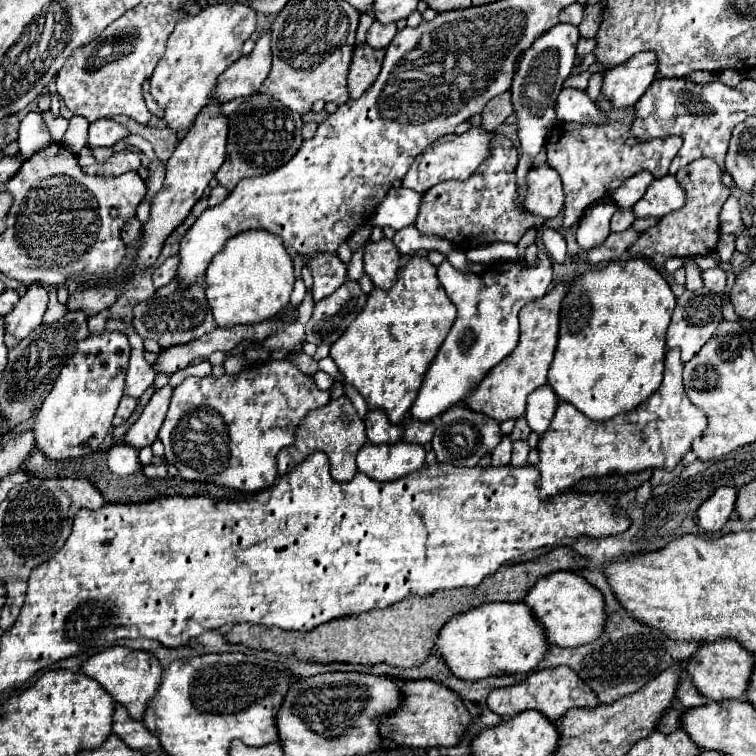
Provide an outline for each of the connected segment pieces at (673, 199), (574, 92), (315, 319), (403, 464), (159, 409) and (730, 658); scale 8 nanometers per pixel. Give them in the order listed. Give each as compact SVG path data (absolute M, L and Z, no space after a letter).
M667 174L655 180L647 188L645 196L635 206L631 206L631 210L637 218L649 218L649 216L661 218L673 210L679 210L683 204L685 204L683 188L677 184L675 176Z
M563 88L557 98L557 120L563 122L579 122L585 126L597 126L607 122L607 114L597 110L597 106L589 100L585 90Z
M347 280L331 296L315 304L313 316L305 326L307 342L333 344L357 318L367 302L367 294L357 280Z
M409 442L395 446L365 444L357 452L357 468L373 480L391 482L399 480L425 466L425 448Z
M163 386L163 388L159 388L153 394L153 398L149 400L149 404L141 412L139 420L125 434L125 438L123 438L125 444L141 450L145 446L151 446L157 440L157 432L159 432L159 428L161 428L161 424L165 420L167 408L169 408L171 392L173 392L171 386Z
M725 638L703 644L687 664L687 672L691 674L691 680L695 682L697 690L707 700L715 700L715 702L731 700L731 698L743 700L747 696L747 678L751 678L751 666L755 666L755 656L747 654L747 650L739 646L739 642Z

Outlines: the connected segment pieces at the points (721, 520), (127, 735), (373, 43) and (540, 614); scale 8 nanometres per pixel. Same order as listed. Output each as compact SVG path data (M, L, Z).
M723 486L717 488L707 502L703 502L703 506L697 510L697 526L703 530L703 534L715 534L725 526L735 508L735 498L737 490Z
M115 706L115 716L113 716L113 732L125 740L127 746L141 750L141 752L159 752L159 740L143 726L143 722L133 720L127 714L125 706Z
M375 20L367 32L367 44L371 48L387 48L395 38L395 34L397 34L395 24L381 24Z
M553 572L541 578L529 590L523 602L533 610L533 614L543 624L549 642L561 648L575 648L587 642L595 642L595 638L603 634L603 626L607 626L603 594L599 594L599 590L595 590L595 586L591 586L577 572Z

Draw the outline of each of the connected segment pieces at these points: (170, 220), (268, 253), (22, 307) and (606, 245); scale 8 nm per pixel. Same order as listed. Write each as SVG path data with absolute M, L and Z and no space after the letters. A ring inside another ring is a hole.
M211 102L207 106L207 110L203 110L203 114L199 114L193 128L187 132L187 136L183 140L179 140L177 148L173 150L171 158L167 160L165 182L163 182L163 188L155 194L155 198L151 202L151 216L149 216L149 222L143 224L143 230L141 230L143 242L141 242L141 248L137 252L137 258L135 258L135 264L129 272L129 276L137 268L147 268L157 260L165 238L187 218L193 204L201 198L209 180L215 176L215 172L223 164L225 142L227 142L227 116L221 112L221 102Z
M251 230L231 238L205 272L205 294L213 318L221 328L259 324L279 314L291 300L295 284L293 260L279 238L271 232Z
M31 284L19 304L5 316L5 332L17 340L27 338L43 320L47 310L47 290L41 284Z
M629 228L627 232L619 232L619 234L611 232L601 246L587 250L587 262L589 264L601 264L601 262L605 264L605 262L621 258L621 254L637 240L637 236L639 236L639 232L635 232L633 228Z

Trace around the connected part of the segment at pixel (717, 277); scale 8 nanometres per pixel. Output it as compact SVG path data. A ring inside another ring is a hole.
M713 268L713 270L705 270L703 272L703 284L707 290L711 290L713 294L721 294L725 290L725 272L721 268Z

